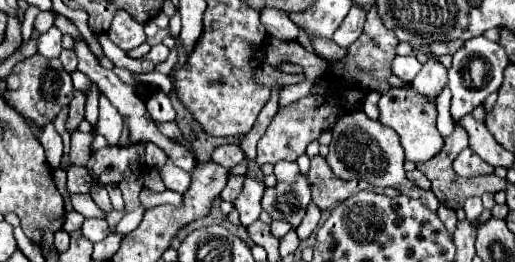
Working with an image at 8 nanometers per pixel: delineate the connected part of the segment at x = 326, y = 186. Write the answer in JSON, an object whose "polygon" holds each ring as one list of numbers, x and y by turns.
{"polygon":[[322,156,310,158,308,180,310,180,310,188,312,188,312,202,320,210,334,208,340,202,344,202,346,198,350,198,362,190,372,190,372,192,380,192,386,196,398,196,398,192,394,188,372,188,366,182,358,182,358,180,344,182,344,180,336,178,332,174,328,162]]}

